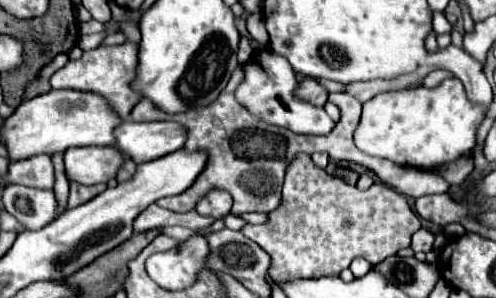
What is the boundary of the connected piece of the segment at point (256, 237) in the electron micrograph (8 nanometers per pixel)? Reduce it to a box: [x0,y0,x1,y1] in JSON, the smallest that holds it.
[242,155,420,281]

